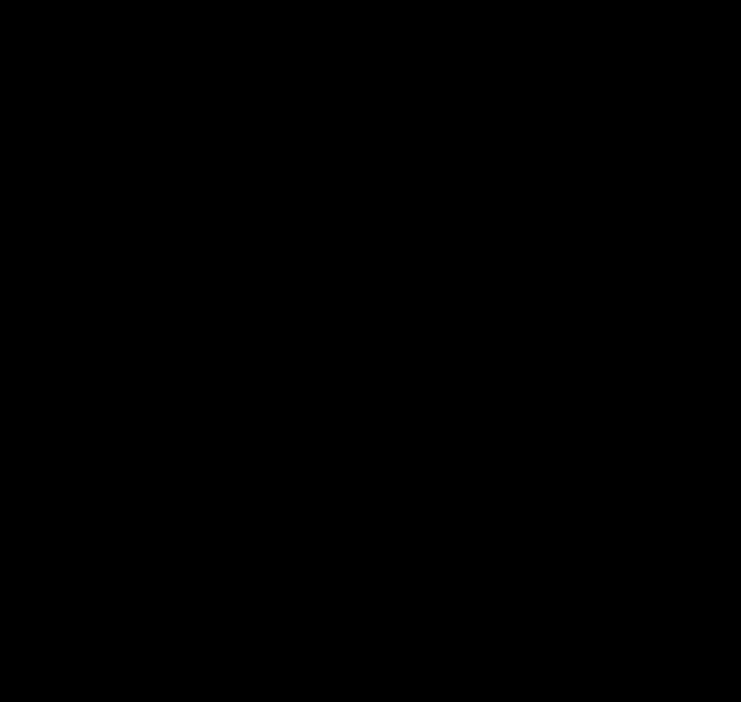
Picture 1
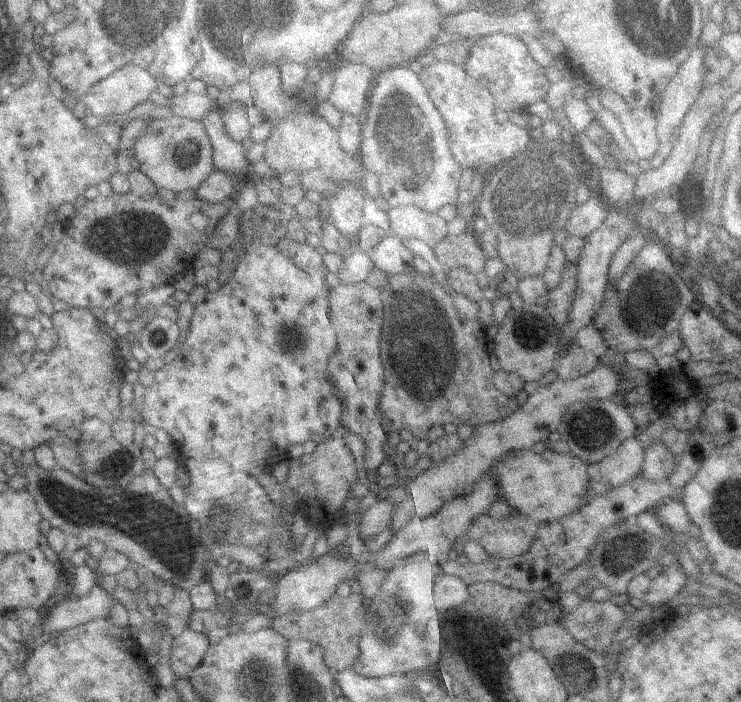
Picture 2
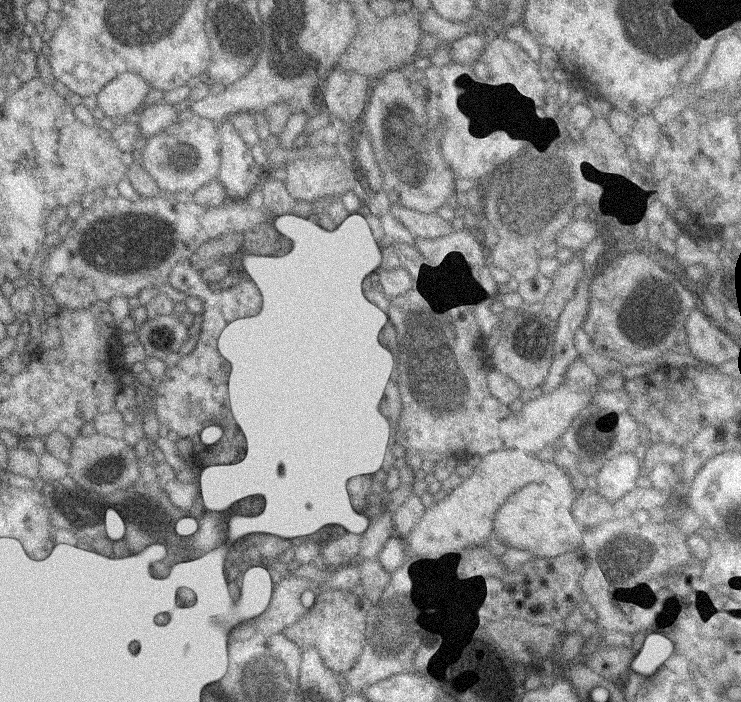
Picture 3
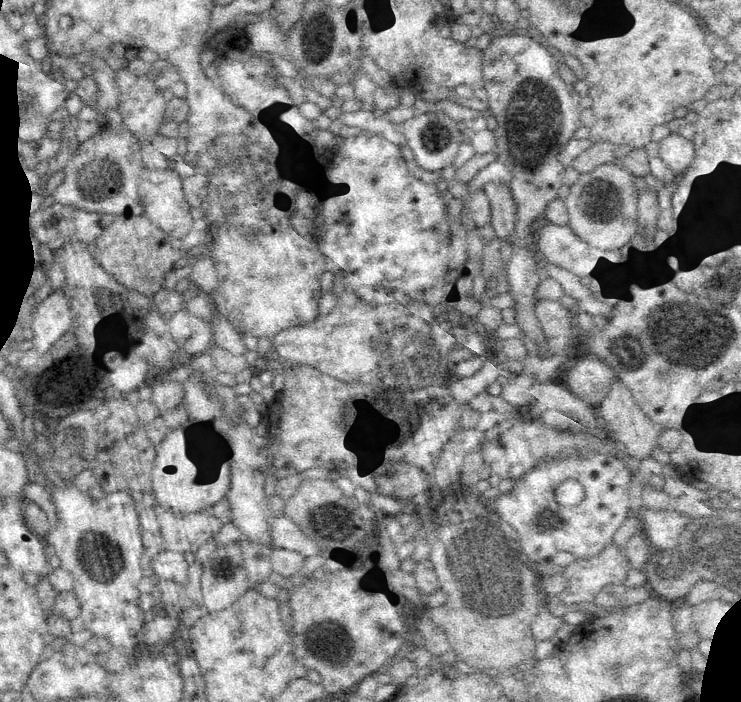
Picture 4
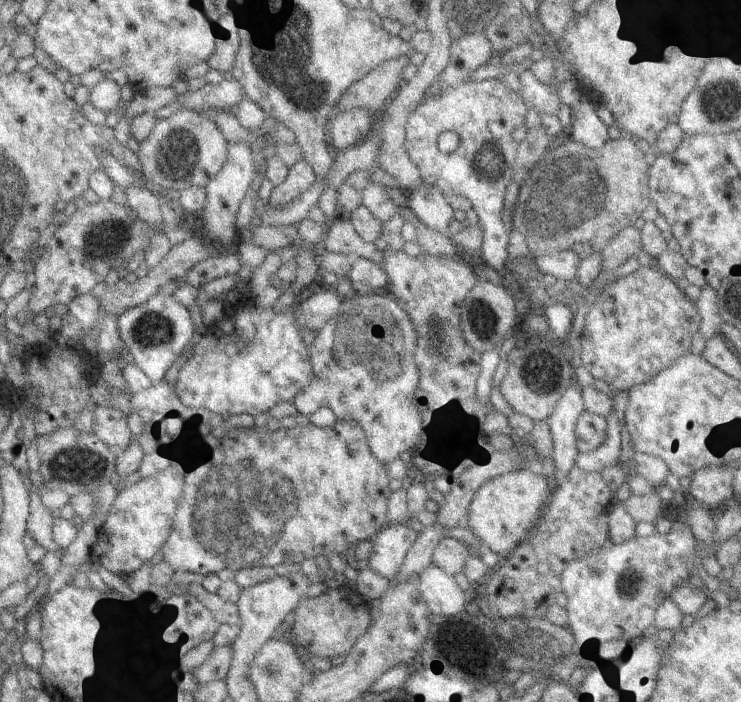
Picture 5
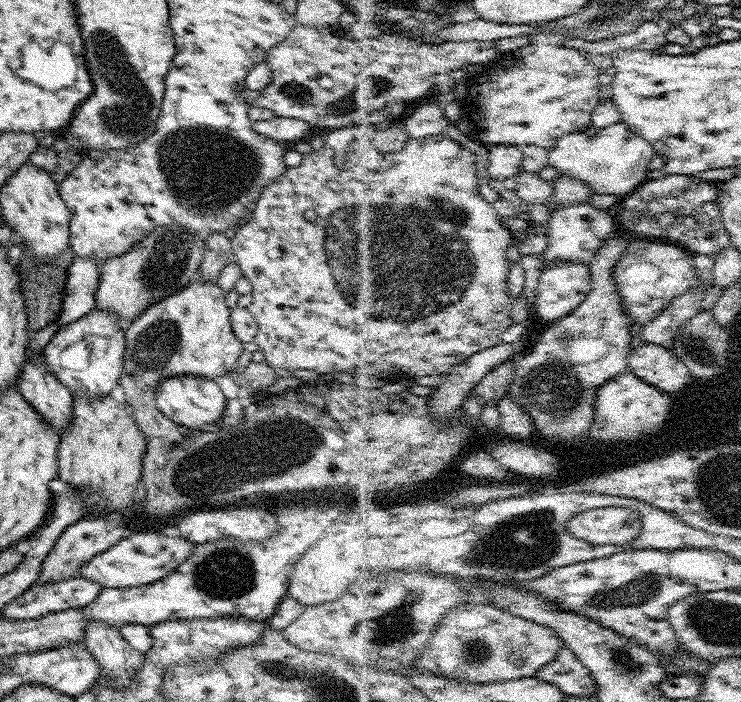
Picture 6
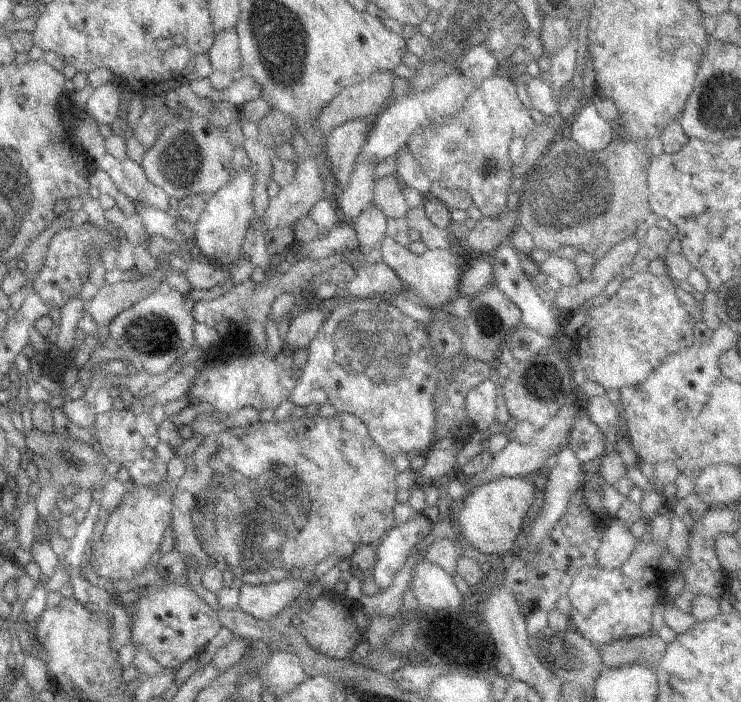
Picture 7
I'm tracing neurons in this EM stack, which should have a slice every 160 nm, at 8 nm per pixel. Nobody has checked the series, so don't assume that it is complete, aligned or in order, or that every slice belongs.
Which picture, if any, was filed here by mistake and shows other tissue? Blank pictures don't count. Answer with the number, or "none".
6

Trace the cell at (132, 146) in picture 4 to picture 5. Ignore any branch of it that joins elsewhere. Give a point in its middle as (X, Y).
(276, 673)

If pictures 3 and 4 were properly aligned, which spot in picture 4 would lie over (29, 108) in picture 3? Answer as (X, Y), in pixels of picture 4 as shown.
(691, 65)

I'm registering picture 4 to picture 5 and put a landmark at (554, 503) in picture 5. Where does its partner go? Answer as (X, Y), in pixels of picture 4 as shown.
(192, 501)

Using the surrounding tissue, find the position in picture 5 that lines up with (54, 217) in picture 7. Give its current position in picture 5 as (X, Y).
(54, 217)

